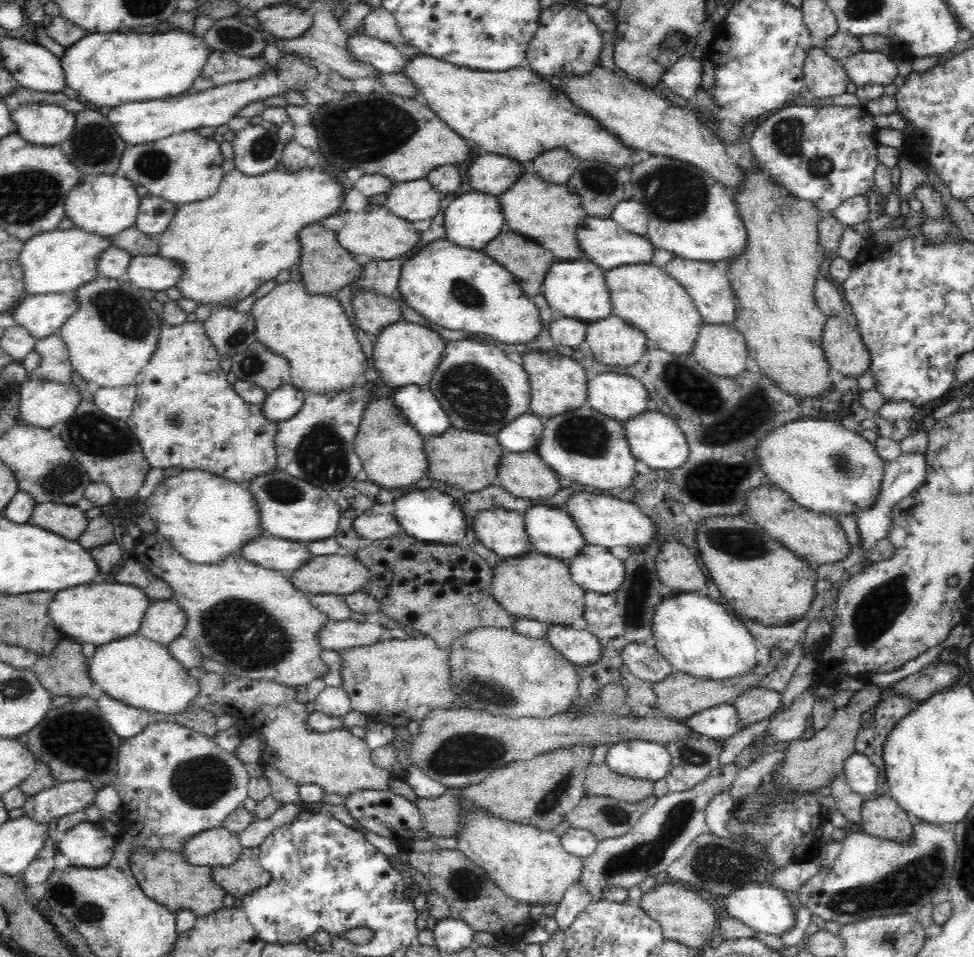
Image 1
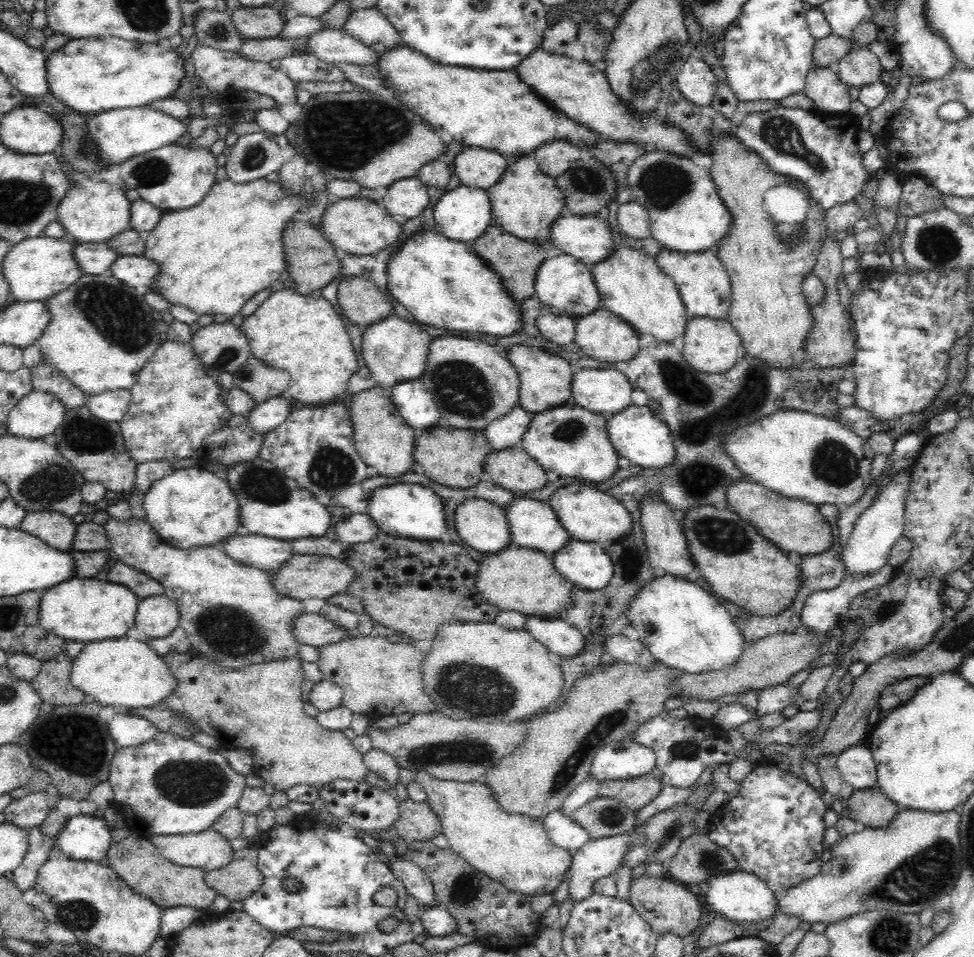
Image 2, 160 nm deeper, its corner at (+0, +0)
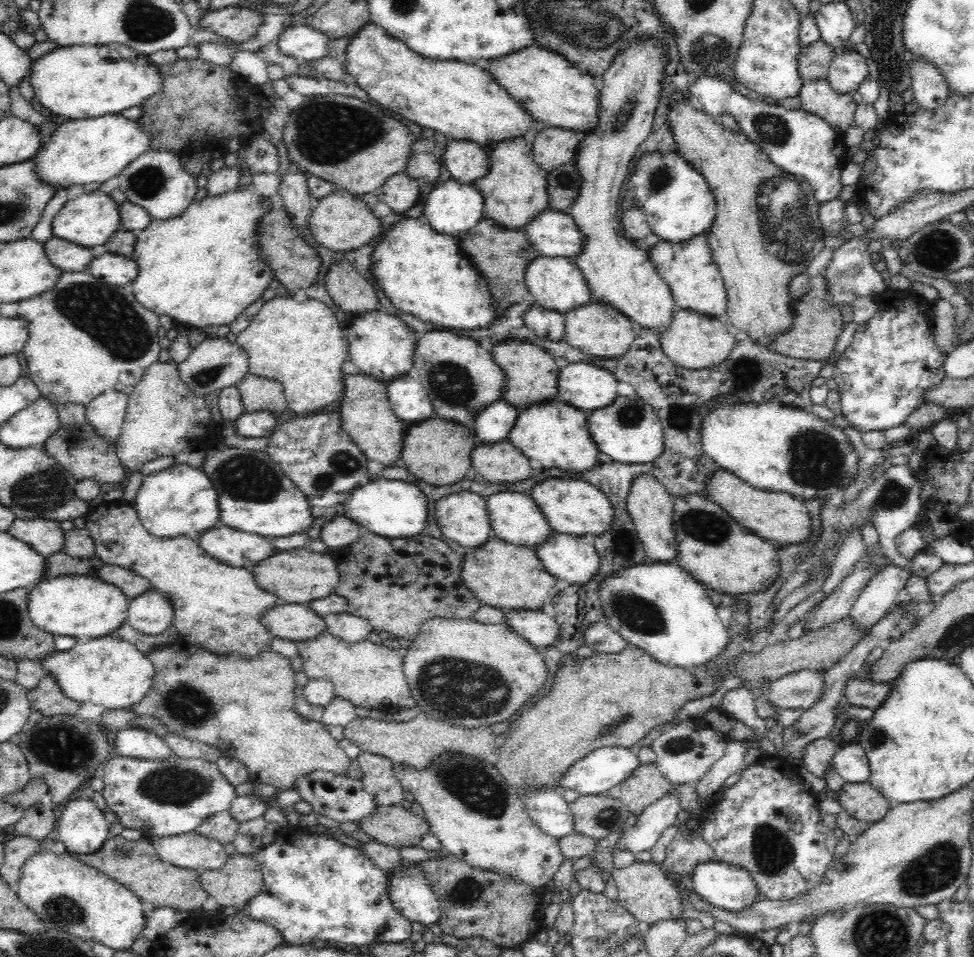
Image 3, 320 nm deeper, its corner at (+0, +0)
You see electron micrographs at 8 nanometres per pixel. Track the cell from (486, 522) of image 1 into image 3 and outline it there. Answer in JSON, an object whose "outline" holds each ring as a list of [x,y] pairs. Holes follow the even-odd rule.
{"outline":[[[470,491],[442,496],[434,506],[434,518],[443,536],[468,549],[492,537],[487,501]]]}

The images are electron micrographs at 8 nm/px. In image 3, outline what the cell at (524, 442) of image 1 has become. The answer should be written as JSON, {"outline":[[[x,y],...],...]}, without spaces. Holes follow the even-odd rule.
{"outline":[[[502,399],[486,404],[482,410],[472,416],[469,425],[477,443],[495,444],[507,439],[519,411],[514,405]]]}

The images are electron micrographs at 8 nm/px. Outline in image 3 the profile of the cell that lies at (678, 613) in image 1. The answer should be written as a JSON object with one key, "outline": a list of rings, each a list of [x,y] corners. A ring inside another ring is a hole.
{"outline":[[[646,561],[604,579],[600,590],[595,591],[603,619],[628,644],[645,650],[658,662],[695,667],[720,654],[728,644],[728,631],[717,615],[717,607],[706,595],[707,588],[678,563]]]}

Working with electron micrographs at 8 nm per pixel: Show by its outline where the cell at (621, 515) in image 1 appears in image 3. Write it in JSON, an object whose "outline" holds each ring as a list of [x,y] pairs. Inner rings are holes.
{"outline":[[[549,477],[536,484],[528,495],[535,500],[543,512],[550,530],[565,535],[588,537],[590,534],[600,534],[610,528],[612,507],[608,497],[589,482],[565,477]]]}

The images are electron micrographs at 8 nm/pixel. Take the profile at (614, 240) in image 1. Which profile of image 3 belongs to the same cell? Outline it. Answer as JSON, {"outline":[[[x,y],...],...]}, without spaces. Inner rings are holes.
{"outline":[[[545,209],[543,212],[538,212],[530,222],[527,223],[527,227],[522,228],[524,235],[528,237],[528,241],[532,246],[536,247],[539,254],[542,256],[552,257],[564,257],[575,259],[583,248],[583,236],[580,233],[574,219],[570,216],[570,213],[563,211],[553,211]]]}

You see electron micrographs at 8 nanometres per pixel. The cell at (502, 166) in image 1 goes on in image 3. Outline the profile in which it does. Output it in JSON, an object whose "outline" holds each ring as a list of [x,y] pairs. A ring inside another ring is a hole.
{"outline":[[[449,139],[442,152],[442,163],[452,179],[471,183],[490,170],[485,148],[468,140]]]}

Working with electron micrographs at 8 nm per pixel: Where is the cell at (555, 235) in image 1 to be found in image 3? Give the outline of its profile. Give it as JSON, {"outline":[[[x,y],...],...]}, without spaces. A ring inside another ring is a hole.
{"outline":[[[523,136],[492,143],[485,147],[485,152],[490,170],[473,183],[484,199],[483,218],[511,231],[520,231],[538,212],[547,209],[547,171],[533,160],[531,147]]]}

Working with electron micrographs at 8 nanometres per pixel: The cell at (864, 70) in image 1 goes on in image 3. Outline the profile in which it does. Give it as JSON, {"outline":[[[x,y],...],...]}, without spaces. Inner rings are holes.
{"outline":[[[840,47],[834,50],[834,58],[828,66],[826,80],[837,93],[852,93],[868,75],[866,60],[855,50]]]}

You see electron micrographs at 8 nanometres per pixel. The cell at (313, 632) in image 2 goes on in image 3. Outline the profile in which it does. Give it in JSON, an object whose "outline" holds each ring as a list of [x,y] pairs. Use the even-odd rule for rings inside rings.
{"outline":[[[278,602],[260,616],[260,623],[272,636],[292,642],[316,638],[327,630],[325,620],[305,604]]]}

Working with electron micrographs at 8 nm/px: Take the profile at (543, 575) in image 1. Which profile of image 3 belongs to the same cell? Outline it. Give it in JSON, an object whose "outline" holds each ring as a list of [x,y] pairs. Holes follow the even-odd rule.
{"outline":[[[497,537],[488,538],[480,547],[466,551],[464,562],[460,566],[460,578],[463,584],[474,596],[486,605],[494,606],[500,610],[536,610],[544,603],[553,602],[557,599],[558,591],[554,587],[555,578],[544,569],[540,559],[536,557],[534,548],[528,545],[516,546],[508,544]]]}

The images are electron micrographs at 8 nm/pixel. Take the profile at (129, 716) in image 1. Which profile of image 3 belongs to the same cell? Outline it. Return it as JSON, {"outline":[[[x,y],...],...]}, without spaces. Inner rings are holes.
{"outline":[[[136,727],[120,729],[116,733],[115,748],[118,756],[136,759],[164,760],[173,754],[163,737]]]}

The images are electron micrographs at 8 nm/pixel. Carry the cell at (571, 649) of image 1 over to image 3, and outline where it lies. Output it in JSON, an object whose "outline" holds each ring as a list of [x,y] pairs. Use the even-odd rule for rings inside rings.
{"outline":[[[504,610],[504,623],[537,649],[556,643],[558,623],[538,610]]]}

